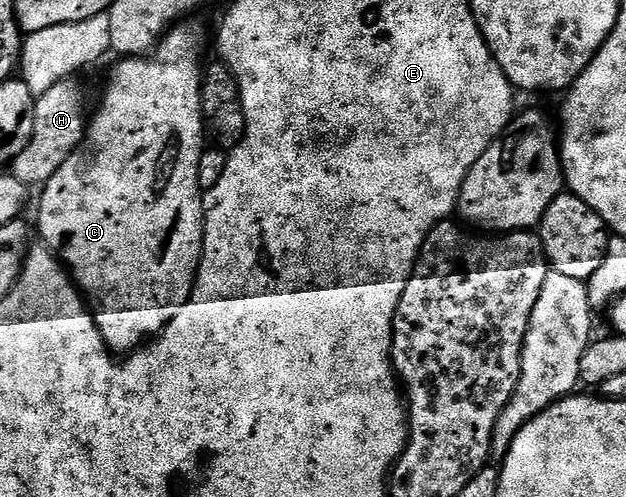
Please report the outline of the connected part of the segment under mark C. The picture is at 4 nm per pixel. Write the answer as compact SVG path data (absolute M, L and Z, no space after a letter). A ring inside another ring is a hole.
M182 24L175 25L173 29L169 31L157 43L156 49L149 56L141 57L123 57L118 60L118 63L110 70L110 83L106 86L106 91L102 94L102 103L98 106L98 111L93 111L92 117L89 119L86 134L82 138L80 145L70 153L68 160L64 160L64 164L60 164L60 168L56 168L56 172L49 178L48 181L41 187L40 193L42 193L42 199L38 202L38 226L36 222L36 234L38 234L41 241L44 243L47 250L66 267L69 275L74 280L75 286L78 287L83 299L88 303L90 307L90 313L94 315L94 323L96 328L100 332L100 336L106 342L106 346L118 356L125 356L138 349L139 346L150 341L151 338L158 335L161 330L166 329L166 325L174 319L176 312L180 312L180 308L184 308L186 301L190 299L190 294L194 291L194 282L198 279L198 265L202 262L202 232L204 229L204 192L200 188L198 183L198 165L200 164L200 156L204 149L204 123L202 120L202 76L204 73L203 67L198 67L198 61L202 58L202 38L193 30L190 26L180 26Z

